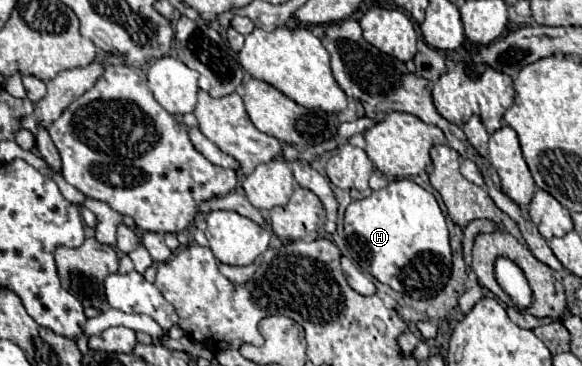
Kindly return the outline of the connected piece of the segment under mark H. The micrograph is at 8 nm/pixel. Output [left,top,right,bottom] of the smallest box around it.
[344,178,452,300]

